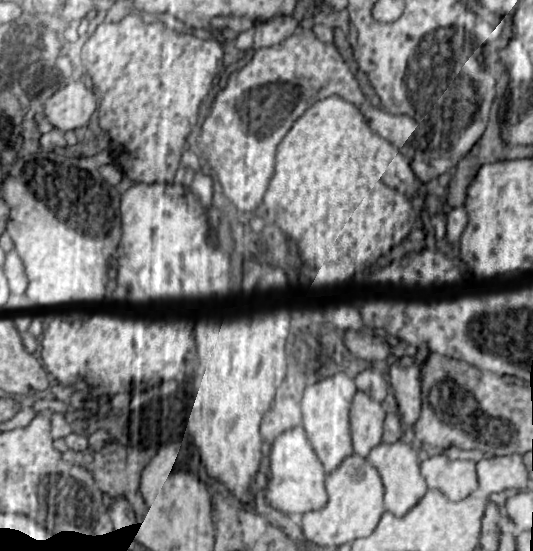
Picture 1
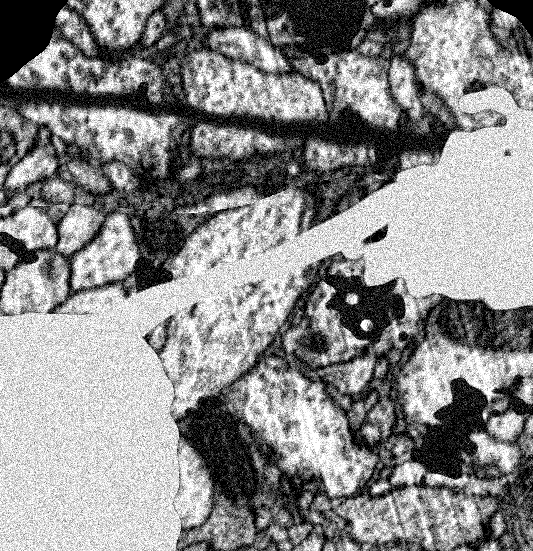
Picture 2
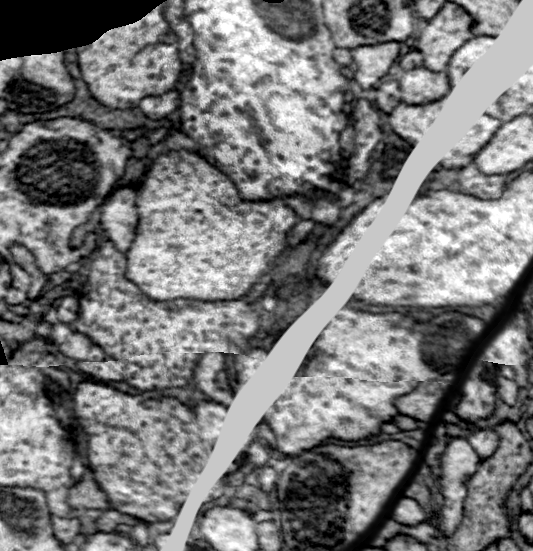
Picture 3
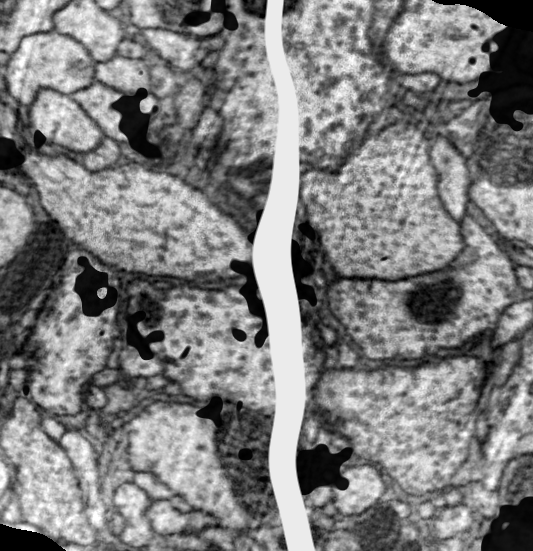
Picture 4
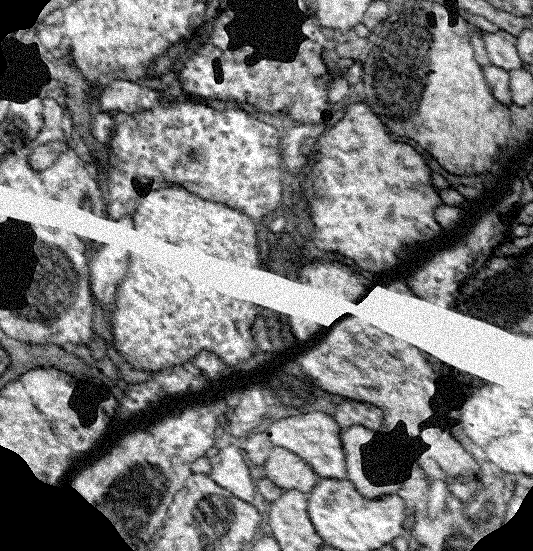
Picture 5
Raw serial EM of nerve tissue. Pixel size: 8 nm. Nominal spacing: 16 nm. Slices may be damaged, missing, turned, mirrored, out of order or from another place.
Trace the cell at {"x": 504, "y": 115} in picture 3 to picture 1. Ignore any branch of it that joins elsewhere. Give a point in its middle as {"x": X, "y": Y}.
{"x": 354, "y": 493}

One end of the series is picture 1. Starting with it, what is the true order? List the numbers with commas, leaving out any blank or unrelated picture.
1, 2, 4, 5, 3

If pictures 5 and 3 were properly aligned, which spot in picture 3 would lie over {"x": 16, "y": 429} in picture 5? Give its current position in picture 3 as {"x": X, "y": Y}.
{"x": 107, "y": 39}

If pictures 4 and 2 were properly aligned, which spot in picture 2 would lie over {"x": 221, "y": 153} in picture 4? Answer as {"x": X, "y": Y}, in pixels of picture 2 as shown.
{"x": 149, "y": 177}

